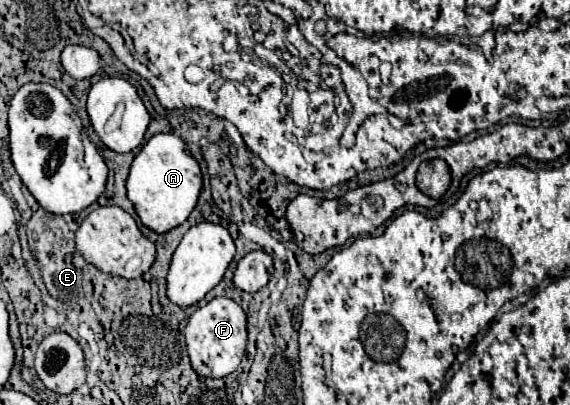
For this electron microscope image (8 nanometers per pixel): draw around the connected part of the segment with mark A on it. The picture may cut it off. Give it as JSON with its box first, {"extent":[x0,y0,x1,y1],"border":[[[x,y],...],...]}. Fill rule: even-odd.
{"extent":[127,132,201,234],"border":[[[171,132],[169,134],[155,134],[141,148],[141,152],[135,156],[135,160],[131,164],[131,170],[129,170],[129,176],[127,176],[127,198],[133,202],[141,224],[147,226],[149,230],[157,232],[157,234],[165,234],[171,228],[183,224],[189,218],[191,210],[195,208],[199,192],[201,192],[201,170],[199,170],[199,164],[197,164],[197,160],[193,156],[187,154],[183,140],[177,134],[171,134]]]}

